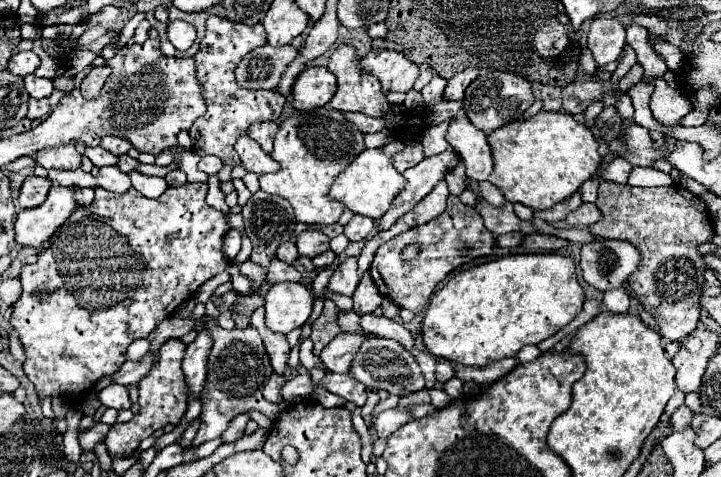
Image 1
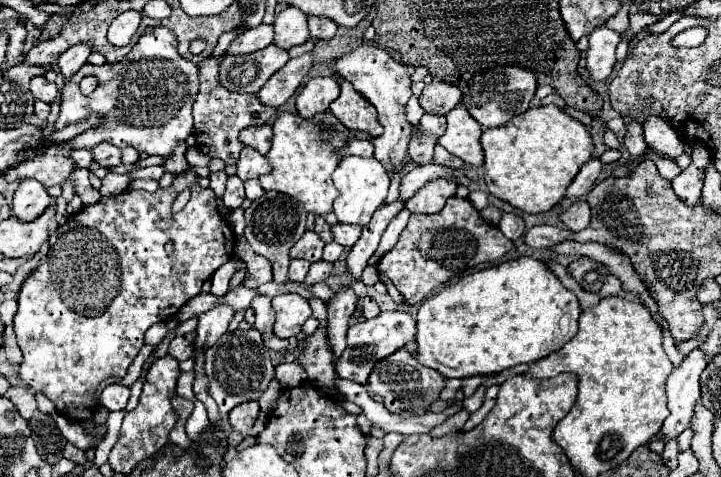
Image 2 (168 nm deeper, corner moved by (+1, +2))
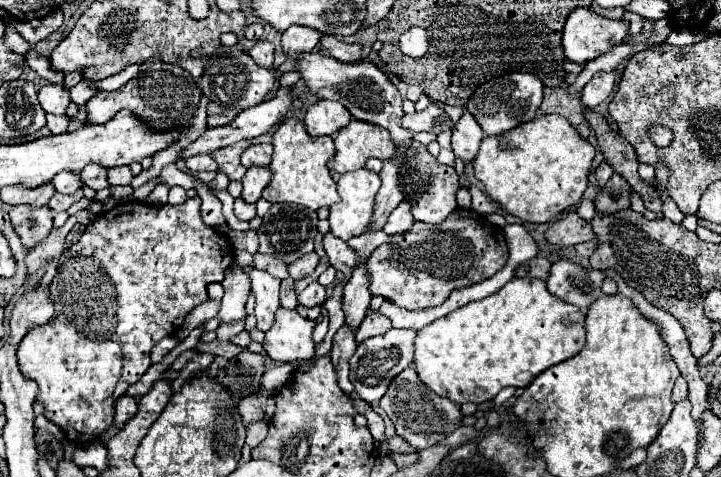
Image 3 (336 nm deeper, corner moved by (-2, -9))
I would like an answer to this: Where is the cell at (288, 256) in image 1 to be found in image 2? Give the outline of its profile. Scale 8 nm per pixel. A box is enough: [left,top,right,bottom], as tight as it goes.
[290,259,310,283]

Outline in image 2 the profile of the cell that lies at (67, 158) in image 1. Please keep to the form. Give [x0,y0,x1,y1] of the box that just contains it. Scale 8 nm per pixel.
[6,155,72,187]

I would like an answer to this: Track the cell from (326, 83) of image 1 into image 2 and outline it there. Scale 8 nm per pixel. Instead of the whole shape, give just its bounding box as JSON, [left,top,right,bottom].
[296,77,340,119]

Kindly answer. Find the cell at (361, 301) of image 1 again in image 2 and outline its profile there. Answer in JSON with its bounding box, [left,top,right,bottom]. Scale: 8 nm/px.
[352,297,380,323]

